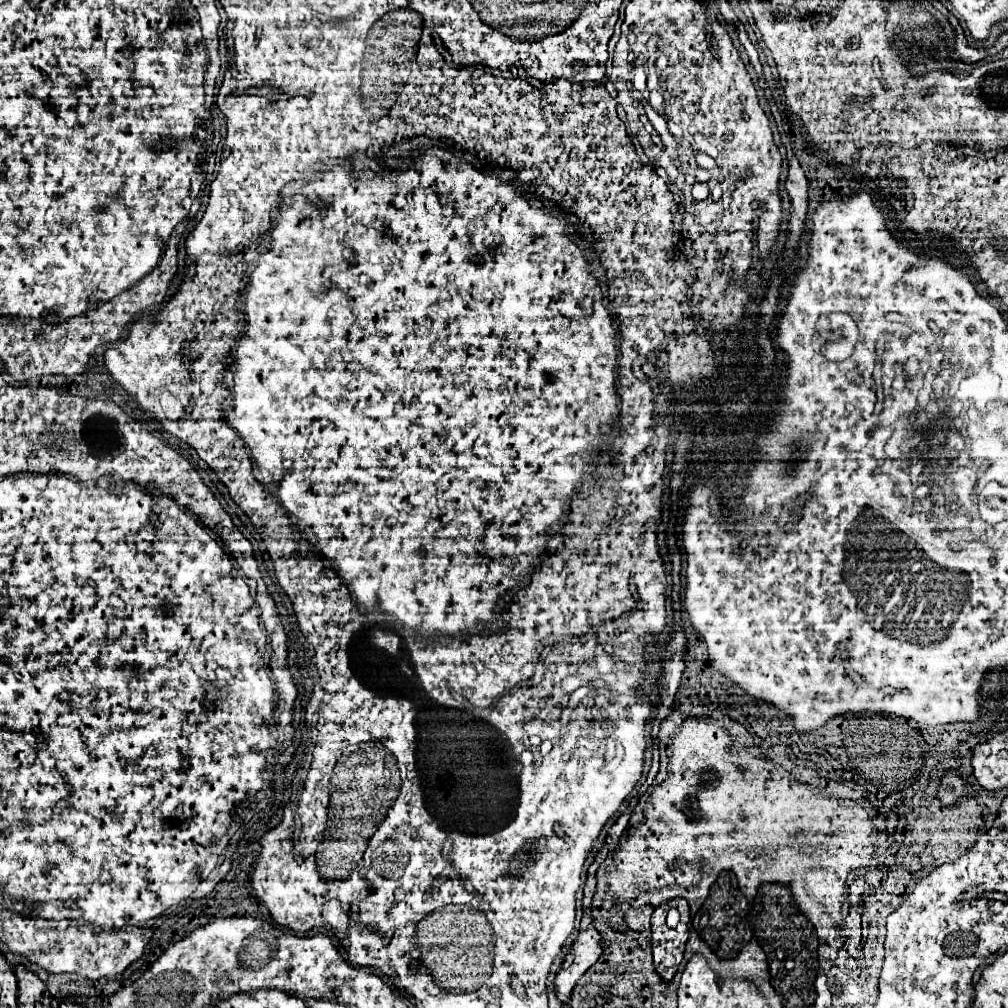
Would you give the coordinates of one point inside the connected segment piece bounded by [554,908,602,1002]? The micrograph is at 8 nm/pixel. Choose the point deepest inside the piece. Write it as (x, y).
(587, 949)

